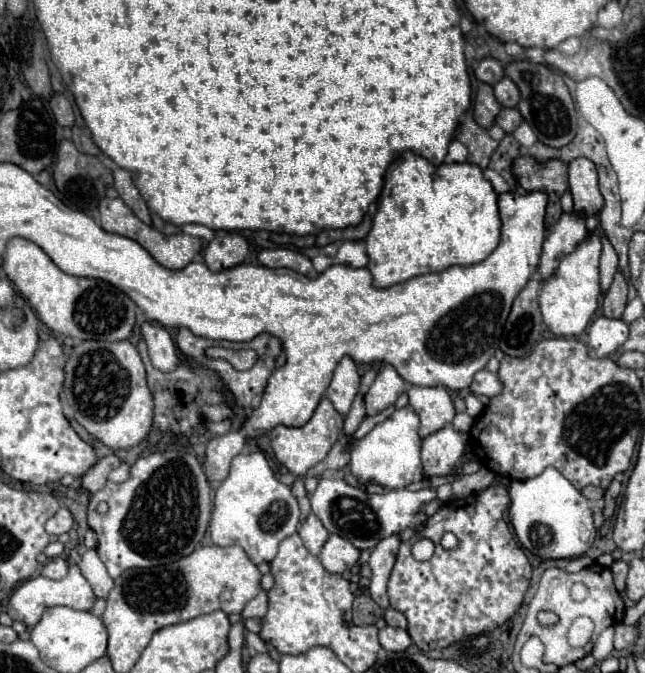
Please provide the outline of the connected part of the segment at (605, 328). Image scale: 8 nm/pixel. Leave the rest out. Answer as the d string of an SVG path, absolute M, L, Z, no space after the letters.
M600 316L588 330L588 354L592 358L606 358L616 352L628 338L628 326L624 320Z

